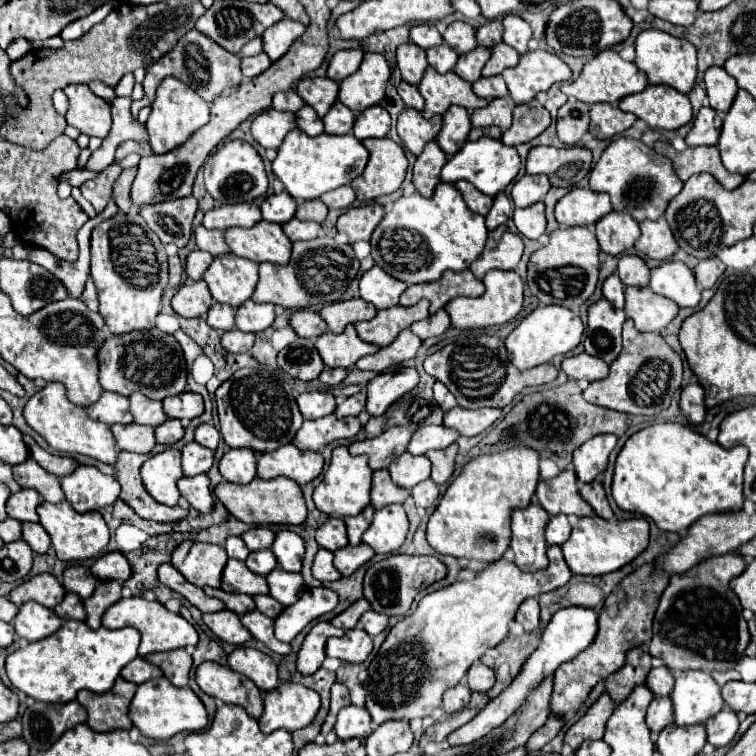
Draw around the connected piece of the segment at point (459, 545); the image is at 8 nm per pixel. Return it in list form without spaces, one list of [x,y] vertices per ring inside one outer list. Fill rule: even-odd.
[[[514,447],[468,461],[428,521],[426,537],[436,553],[488,563],[498,561],[510,545],[512,511],[528,507],[536,491],[540,479],[538,463],[540,455],[530,447]]]

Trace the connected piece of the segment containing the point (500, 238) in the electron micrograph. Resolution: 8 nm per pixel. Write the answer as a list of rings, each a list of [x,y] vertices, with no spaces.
[[[500,225],[498,229],[490,231],[486,247],[480,257],[470,265],[470,271],[476,275],[476,279],[482,279],[490,269],[516,269],[522,251],[524,245],[520,235],[510,231],[508,225]]]

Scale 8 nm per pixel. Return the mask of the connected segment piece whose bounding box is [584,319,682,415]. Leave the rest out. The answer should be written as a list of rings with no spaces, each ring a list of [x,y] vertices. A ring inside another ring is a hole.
[[[628,319],[624,323],[624,347],[618,359],[610,365],[610,375],[602,381],[590,383],[584,391],[588,403],[622,411],[628,415],[656,415],[670,407],[672,395],[682,383],[682,359],[672,351],[660,333],[640,333]]]

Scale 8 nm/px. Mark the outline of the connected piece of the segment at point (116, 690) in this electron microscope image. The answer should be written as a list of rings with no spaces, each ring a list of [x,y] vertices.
[[[118,677],[114,687],[106,693],[80,691],[78,701],[88,711],[88,721],[86,721],[88,727],[100,733],[114,729],[132,729],[134,723],[128,717],[128,707],[136,689],[138,689],[136,683]]]

